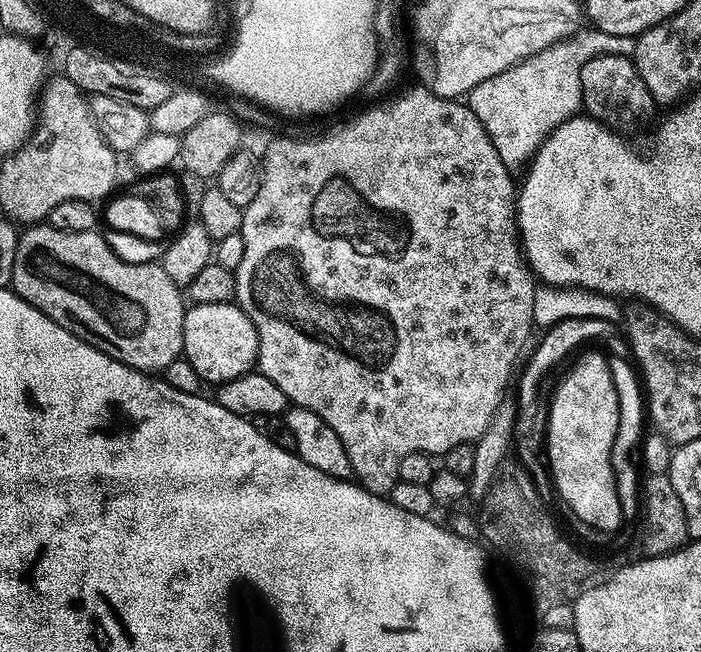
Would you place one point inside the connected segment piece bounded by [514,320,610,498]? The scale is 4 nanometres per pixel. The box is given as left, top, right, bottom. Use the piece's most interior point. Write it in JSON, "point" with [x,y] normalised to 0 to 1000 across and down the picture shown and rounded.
{"point":[800,520]}

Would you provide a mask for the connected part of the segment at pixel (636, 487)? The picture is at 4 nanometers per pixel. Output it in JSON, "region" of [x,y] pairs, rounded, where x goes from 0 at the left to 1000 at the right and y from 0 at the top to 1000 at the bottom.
{"region":[[[873,546],[869,551],[870,574],[876,580],[876,598],[882,598],[882,666],[876,672],[873,686],[873,719],[876,721],[876,739],[882,752],[882,770],[887,776],[892,793],[912,787],[916,779],[916,724],[902,704],[909,704],[910,689],[922,667],[922,603],[916,594],[914,578],[909,566],[894,551],[884,546]]]}

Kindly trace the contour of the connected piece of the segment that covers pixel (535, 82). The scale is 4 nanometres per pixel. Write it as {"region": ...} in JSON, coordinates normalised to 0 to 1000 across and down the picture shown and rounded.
{"region":[[[849,46],[833,48],[823,48],[810,60],[799,61],[765,86],[739,94],[730,104],[716,107],[716,113],[693,120],[693,126],[682,126],[682,132],[676,132],[676,138],[668,143],[668,164],[676,169],[693,206],[699,206],[699,218],[705,218],[705,230],[710,230],[719,252],[746,253],[763,238],[770,219],[802,186],[829,170],[832,141],[826,113],[839,90],[850,84],[900,87],[907,74],[904,55],[877,55]]]}

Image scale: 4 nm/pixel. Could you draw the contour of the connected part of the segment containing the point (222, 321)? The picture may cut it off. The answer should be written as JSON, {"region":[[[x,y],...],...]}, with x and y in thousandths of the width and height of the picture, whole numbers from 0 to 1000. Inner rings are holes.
{"region":[[[274,466],[262,480],[262,537],[261,551],[282,567],[287,584],[292,590],[312,592],[340,581],[361,569],[368,558],[368,512],[362,506],[362,494],[342,474],[341,466]]]}

